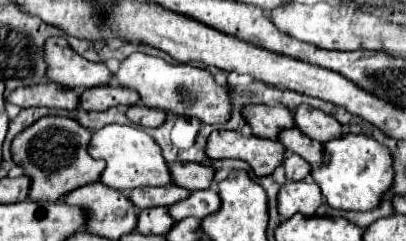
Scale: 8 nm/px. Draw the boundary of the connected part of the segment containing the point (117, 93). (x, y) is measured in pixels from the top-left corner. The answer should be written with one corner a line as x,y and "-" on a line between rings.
107,84
83,90
79,98
81,110
107,110
113,106
133,106
139,102
139,94
135,90

